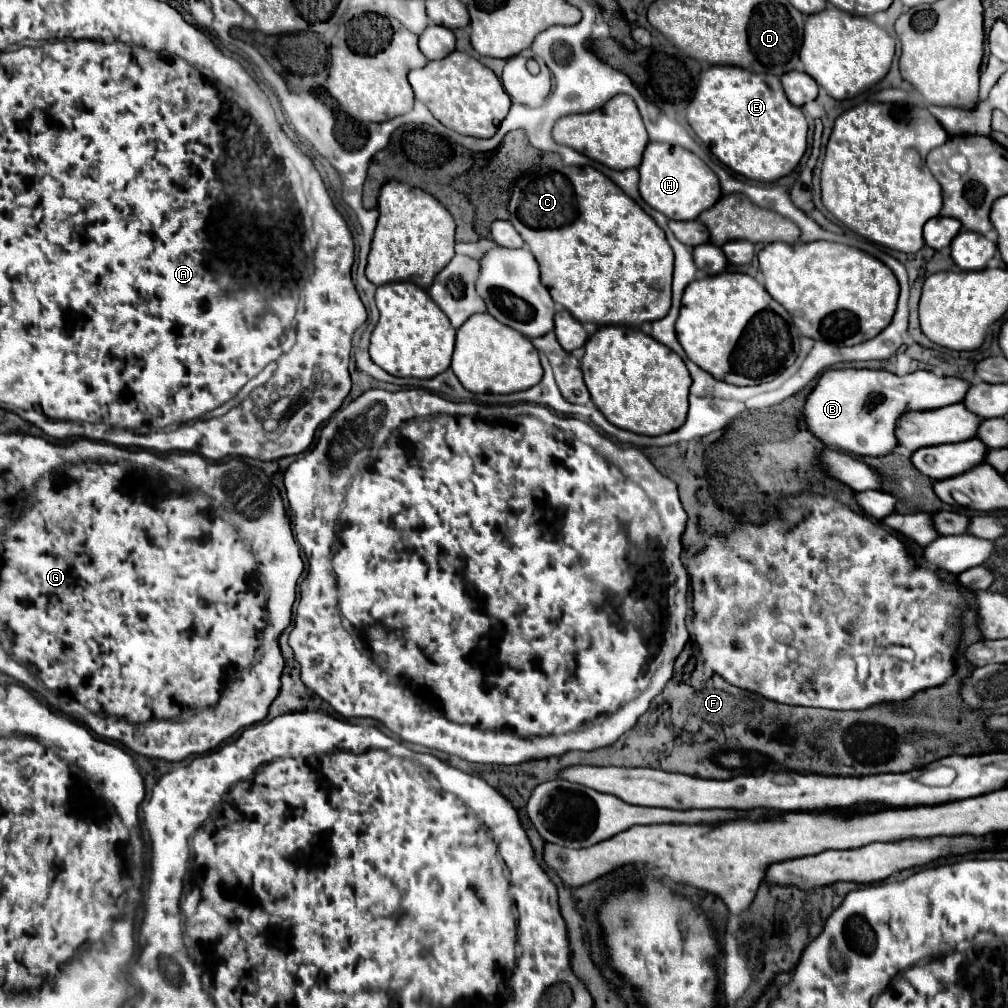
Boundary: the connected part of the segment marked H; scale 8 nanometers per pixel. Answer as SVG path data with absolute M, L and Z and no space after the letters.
M649 142L639 164L641 198L671 220L695 220L705 208L711 208L721 198L719 180L713 170L693 152L681 146Z

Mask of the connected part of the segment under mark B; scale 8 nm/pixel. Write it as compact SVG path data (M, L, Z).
M827 370L809 394L803 414L809 430L827 446L839 446L857 456L883 456L897 444L895 428L903 414L913 410L937 410L961 402L969 382L957 376L939 378L933 372L913 372L897 376L885 370Z

